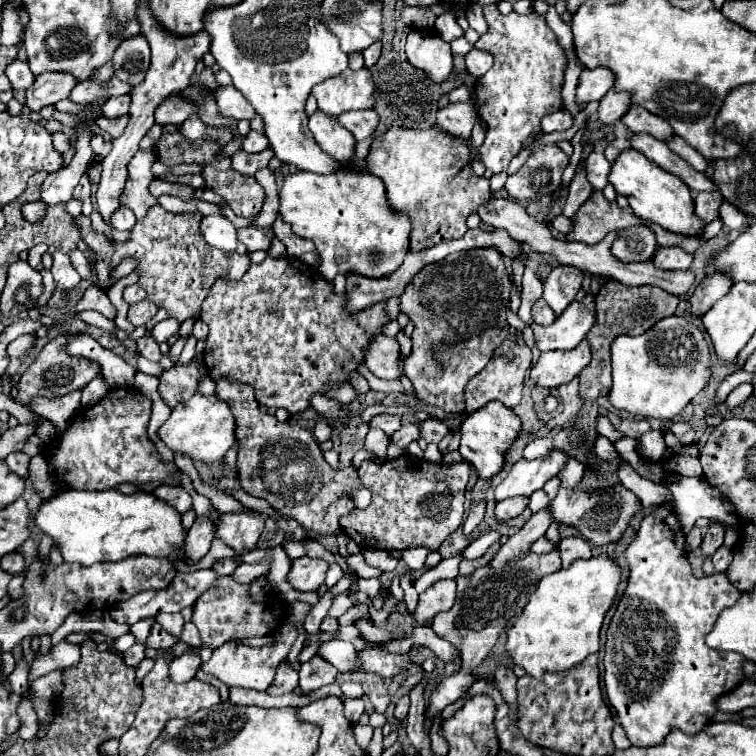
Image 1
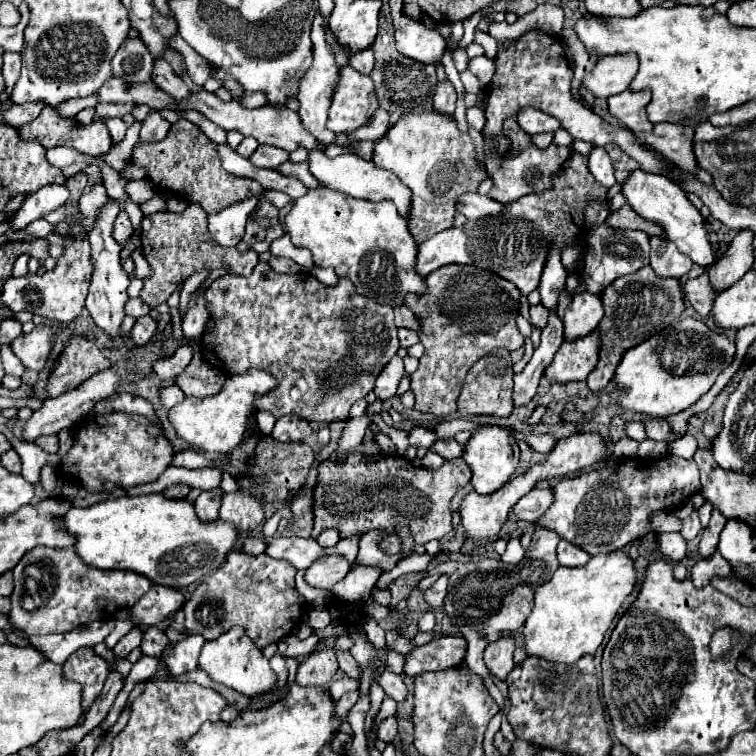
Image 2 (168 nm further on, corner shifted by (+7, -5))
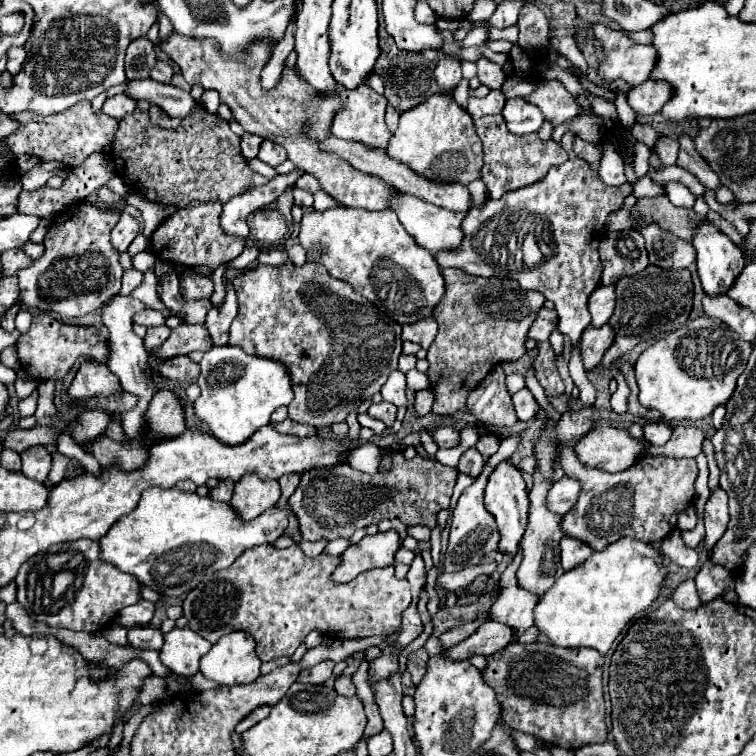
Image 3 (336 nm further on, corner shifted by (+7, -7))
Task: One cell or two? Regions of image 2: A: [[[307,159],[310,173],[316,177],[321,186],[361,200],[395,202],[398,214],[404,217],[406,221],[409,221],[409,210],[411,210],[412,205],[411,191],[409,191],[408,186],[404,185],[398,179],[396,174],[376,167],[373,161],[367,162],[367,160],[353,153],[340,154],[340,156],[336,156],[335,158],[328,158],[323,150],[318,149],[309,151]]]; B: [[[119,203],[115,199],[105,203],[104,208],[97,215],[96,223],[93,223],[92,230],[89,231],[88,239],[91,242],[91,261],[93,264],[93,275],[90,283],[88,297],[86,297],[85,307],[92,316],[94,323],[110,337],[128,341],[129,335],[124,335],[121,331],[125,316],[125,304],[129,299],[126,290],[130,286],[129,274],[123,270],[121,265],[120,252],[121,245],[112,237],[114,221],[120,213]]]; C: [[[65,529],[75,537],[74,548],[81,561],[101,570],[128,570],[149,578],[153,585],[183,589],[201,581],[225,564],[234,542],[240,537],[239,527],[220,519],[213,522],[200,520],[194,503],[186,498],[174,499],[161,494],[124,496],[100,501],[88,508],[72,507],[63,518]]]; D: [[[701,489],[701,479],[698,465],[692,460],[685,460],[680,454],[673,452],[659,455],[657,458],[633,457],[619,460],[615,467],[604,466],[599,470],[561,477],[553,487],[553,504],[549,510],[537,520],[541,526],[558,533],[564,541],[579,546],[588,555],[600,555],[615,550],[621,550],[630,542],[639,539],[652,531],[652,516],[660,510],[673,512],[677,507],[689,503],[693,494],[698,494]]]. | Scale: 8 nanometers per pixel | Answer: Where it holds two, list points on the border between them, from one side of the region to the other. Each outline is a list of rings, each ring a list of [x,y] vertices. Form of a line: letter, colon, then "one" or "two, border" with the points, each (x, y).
A: one
B: one
C: one
D: one

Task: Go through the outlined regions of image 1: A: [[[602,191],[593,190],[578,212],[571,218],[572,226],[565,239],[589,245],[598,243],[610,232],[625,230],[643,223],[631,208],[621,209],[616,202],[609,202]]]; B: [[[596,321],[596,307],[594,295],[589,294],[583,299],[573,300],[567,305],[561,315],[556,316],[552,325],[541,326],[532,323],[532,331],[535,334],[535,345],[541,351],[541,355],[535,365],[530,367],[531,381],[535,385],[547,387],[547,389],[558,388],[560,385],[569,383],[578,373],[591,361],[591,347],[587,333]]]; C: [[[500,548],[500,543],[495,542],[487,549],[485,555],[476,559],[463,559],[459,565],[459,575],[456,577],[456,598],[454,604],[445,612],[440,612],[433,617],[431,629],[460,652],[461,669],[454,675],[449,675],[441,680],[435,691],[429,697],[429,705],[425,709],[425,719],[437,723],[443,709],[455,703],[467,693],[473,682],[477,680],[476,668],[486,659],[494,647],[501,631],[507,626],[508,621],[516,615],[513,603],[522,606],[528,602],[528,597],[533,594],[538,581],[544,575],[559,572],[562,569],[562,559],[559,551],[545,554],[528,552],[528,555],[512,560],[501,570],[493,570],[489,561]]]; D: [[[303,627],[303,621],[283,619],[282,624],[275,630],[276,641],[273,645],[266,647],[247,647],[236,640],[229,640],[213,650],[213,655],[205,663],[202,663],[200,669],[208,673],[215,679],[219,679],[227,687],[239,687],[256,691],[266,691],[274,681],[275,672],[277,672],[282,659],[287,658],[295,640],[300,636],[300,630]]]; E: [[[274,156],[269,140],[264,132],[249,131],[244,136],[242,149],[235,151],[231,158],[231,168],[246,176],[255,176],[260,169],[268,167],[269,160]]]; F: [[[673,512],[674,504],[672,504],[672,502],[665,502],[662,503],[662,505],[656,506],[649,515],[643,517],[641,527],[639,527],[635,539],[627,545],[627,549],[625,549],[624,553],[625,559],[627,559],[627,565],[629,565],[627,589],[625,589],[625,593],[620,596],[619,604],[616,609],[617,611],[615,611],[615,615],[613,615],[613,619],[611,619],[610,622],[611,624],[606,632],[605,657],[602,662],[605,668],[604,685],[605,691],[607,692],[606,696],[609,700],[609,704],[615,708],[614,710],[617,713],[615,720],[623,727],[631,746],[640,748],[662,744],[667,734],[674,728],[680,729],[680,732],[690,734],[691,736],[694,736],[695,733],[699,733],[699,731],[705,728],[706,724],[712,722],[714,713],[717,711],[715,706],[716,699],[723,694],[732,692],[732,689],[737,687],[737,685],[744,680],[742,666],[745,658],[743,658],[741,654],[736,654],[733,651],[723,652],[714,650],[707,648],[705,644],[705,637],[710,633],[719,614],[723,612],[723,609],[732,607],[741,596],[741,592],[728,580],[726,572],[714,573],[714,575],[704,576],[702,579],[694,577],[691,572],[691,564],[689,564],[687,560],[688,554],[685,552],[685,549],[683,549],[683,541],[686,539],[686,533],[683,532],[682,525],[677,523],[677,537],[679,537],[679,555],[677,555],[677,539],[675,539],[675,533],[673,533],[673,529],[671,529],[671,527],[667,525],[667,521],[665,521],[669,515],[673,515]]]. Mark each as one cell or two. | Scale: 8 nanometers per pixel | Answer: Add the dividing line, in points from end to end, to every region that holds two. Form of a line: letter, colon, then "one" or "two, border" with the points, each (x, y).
A: one
B: two, border (586, 338), (583, 338), (570, 349), (555, 349), (541, 352)
C: two, border (488, 564), (480, 566), (467, 576), (459, 575)
D: one
E: two, border (269, 147), (253, 153), (241, 150)
F: one

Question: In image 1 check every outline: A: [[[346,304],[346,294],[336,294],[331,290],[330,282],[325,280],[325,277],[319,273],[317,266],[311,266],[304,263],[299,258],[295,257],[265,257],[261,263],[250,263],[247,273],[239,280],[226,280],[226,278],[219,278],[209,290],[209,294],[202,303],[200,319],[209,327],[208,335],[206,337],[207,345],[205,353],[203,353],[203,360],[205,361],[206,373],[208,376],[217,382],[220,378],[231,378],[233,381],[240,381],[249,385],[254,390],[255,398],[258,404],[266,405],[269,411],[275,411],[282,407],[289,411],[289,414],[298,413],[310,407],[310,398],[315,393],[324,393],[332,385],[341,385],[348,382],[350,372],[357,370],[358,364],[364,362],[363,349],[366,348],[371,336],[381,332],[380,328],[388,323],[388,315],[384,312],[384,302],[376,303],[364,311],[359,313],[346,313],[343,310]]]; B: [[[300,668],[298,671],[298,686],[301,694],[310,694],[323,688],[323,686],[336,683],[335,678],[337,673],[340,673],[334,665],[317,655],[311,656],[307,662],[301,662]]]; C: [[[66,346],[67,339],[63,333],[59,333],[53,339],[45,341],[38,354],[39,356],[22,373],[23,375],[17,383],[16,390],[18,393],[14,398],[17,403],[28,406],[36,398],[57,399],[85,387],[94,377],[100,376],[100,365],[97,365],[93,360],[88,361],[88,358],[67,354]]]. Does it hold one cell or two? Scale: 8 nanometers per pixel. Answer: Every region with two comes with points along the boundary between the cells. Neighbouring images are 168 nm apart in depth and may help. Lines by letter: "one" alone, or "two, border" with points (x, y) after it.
A: one
B: one
C: one

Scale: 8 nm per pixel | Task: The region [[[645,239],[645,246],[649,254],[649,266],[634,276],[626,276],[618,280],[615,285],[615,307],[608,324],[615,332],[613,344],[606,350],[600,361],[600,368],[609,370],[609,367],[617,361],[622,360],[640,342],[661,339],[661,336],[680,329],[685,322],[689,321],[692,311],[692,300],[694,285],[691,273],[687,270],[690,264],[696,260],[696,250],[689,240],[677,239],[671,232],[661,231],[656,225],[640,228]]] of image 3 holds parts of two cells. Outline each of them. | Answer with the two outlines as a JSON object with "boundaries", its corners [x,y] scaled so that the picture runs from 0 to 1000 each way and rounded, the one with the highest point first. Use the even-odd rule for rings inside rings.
{"boundaries":[[[[868,298],[847,302],[858,336],[858,349],[881,357],[909,356],[921,344],[921,331],[911,317],[896,316]]],[[[858,349],[849,360],[828,365],[813,377],[813,406],[804,429],[813,439],[811,455],[794,478],[794,487],[806,485],[823,476],[847,452],[874,448],[874,444],[899,435],[911,425],[915,411],[918,377],[909,356],[881,357]]]]}

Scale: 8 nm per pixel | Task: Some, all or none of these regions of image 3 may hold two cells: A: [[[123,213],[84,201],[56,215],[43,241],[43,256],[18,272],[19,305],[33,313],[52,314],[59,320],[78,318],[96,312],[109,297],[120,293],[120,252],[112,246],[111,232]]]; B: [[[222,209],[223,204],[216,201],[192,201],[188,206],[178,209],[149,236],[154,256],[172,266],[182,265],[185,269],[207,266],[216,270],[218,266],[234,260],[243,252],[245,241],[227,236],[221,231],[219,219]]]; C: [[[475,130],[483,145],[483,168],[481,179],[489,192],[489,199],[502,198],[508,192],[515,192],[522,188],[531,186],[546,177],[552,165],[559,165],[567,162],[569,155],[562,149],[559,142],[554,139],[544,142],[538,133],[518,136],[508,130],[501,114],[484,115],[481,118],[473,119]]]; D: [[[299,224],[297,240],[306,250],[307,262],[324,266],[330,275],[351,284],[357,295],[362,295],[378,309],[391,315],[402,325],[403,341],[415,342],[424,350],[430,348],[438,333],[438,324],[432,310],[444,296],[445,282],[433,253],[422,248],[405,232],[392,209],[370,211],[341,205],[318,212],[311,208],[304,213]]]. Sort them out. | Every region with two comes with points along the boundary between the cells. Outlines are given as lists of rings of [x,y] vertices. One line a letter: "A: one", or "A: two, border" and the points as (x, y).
A: one
B: one
C: one
D: two, border (431, 315), (428, 314), (402, 325)

